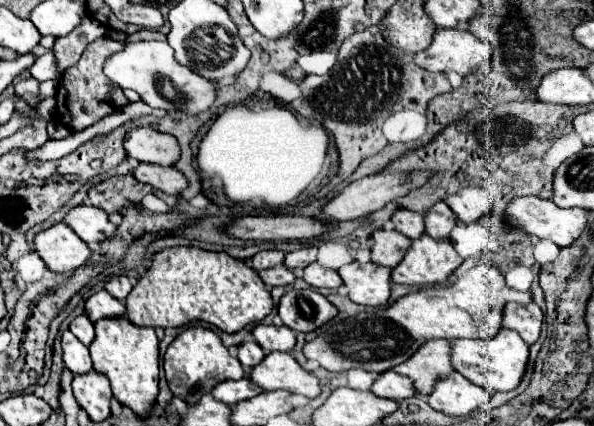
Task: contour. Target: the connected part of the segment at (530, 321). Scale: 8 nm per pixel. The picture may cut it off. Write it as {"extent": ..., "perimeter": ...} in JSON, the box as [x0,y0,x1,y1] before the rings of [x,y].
{"extent":[502,302,544,344],"perimeter":[[[510,302],[504,308],[504,320],[502,320],[504,328],[516,330],[526,344],[534,344],[538,340],[542,322],[544,322],[544,314],[534,302],[530,304]]]}

